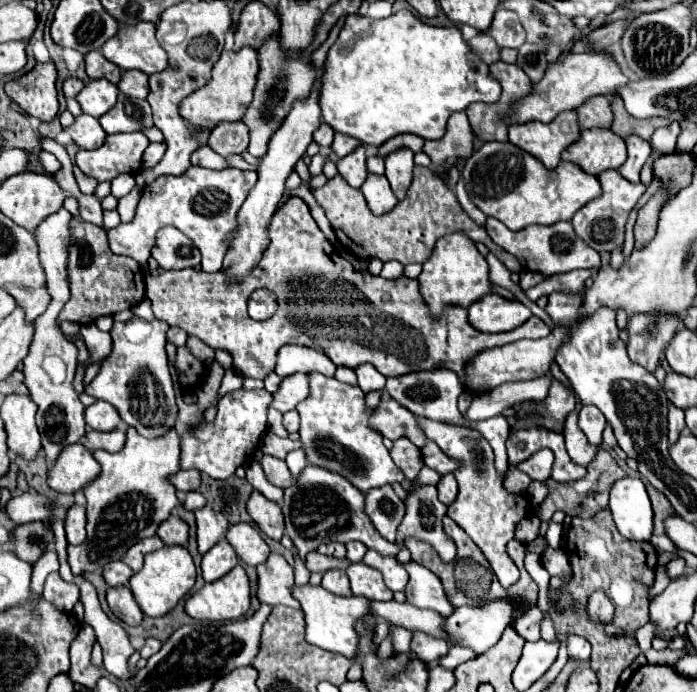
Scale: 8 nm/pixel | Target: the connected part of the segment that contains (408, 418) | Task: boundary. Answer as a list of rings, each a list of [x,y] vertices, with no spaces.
[[[396,400],[380,402],[376,408],[376,414],[372,416],[372,426],[386,438],[398,440],[398,438],[408,438],[414,442],[418,448],[426,444],[426,436],[420,430],[416,416],[408,412],[404,406],[400,406]]]

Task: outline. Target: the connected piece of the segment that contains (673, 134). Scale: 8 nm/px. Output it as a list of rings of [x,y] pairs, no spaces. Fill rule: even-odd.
[[[672,122],[670,126],[664,126],[664,128],[656,130],[654,136],[652,136],[652,140],[650,140],[652,148],[660,150],[660,152],[666,152],[666,154],[672,152],[678,134],[680,134],[680,124],[678,122]]]

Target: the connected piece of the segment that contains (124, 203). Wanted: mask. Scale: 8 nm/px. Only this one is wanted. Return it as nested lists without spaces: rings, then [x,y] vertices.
[[[134,186],[134,188],[130,190],[130,194],[126,194],[124,198],[120,198],[120,202],[118,202],[118,212],[120,212],[120,218],[122,218],[124,222],[130,222],[130,220],[132,220],[138,200],[140,200],[140,188],[138,188],[138,186]]]

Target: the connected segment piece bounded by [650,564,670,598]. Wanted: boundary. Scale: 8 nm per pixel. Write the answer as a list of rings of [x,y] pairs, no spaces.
[[[660,564],[658,570],[656,570],[656,586],[652,586],[652,592],[650,592],[650,598],[654,598],[656,594],[660,594],[670,582],[670,576],[668,576],[668,568],[666,564]]]

